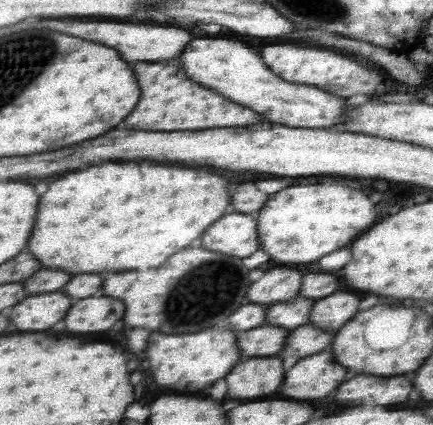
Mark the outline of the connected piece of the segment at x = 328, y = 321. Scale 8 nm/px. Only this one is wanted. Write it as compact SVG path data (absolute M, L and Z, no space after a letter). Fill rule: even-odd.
M336 292L314 304L310 314L310 324L316 326L320 322L322 330L338 332L348 320L354 318L358 304L360 304L360 296Z

